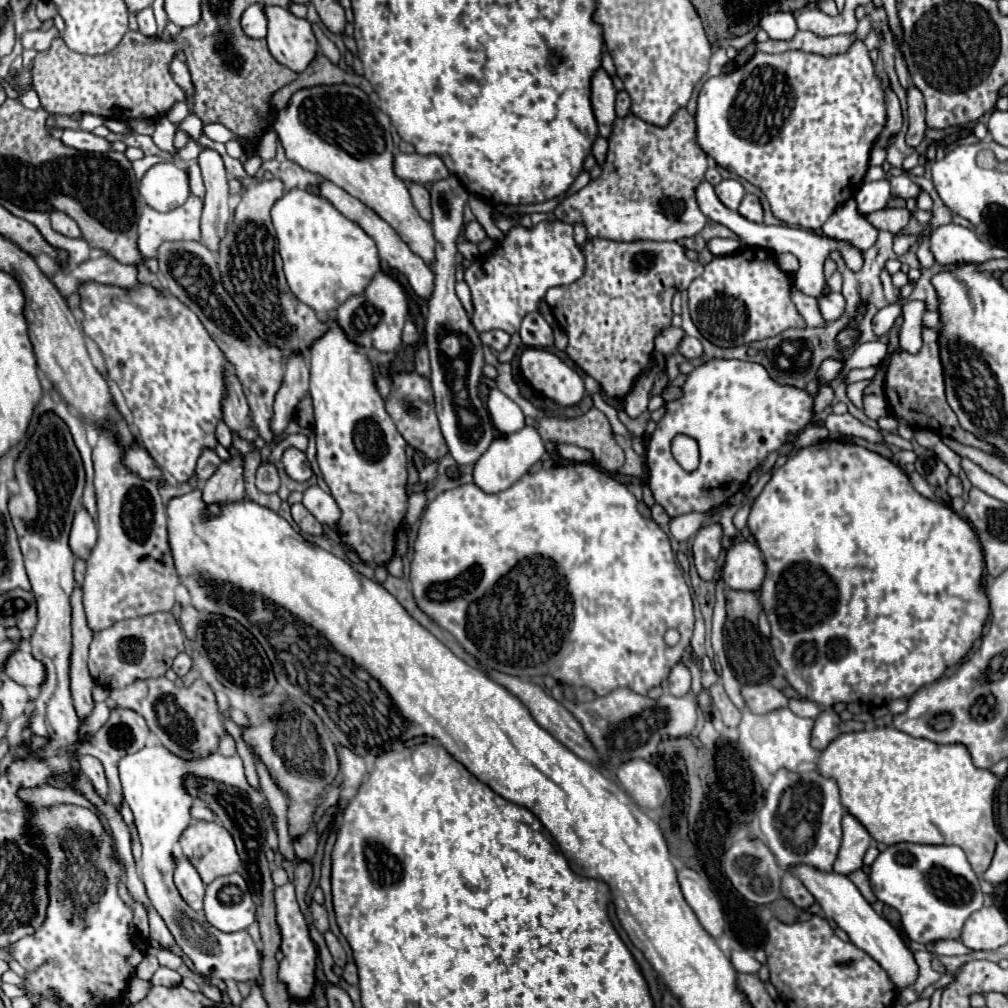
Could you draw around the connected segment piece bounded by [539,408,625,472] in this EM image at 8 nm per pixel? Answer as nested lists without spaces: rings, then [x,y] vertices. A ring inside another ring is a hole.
[[[589,410],[585,416],[579,418],[569,418],[569,420],[559,420],[559,418],[543,418],[539,422],[539,436],[543,440],[555,440],[561,444],[575,444],[581,448],[587,448],[595,454],[595,460],[599,462],[599,466],[603,466],[607,472],[615,472],[623,466],[625,456],[623,450],[619,448],[619,444],[613,440],[613,432],[611,426],[607,422],[607,418],[599,412],[599,410]]]

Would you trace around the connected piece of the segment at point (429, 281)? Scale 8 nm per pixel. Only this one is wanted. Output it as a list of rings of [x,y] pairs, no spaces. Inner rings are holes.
[[[323,182],[323,184],[319,186],[319,190],[321,190],[321,196],[327,198],[343,216],[347,216],[349,220],[357,222],[357,224],[375,240],[377,250],[379,250],[379,258],[387,260],[391,268],[395,268],[395,270],[399,270],[401,274],[405,274],[405,278],[409,280],[411,288],[415,290],[415,294],[417,294],[419,298],[423,298],[423,300],[429,300],[429,298],[431,298],[431,294],[433,294],[433,282],[435,282],[435,272],[431,270],[431,266],[429,266],[423,258],[419,258],[417,254],[413,254],[413,252],[409,250],[409,246],[395,234],[395,230],[393,230],[385,220],[381,220],[371,208],[367,208],[363,202],[359,202],[359,200],[353,198],[349,192],[345,192],[343,188],[335,186],[333,182]]]

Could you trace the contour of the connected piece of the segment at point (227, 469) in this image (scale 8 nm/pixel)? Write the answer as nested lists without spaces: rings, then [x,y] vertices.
[[[233,456],[229,464],[221,464],[221,468],[203,484],[203,502],[207,504],[207,512],[217,516],[221,506],[229,502],[241,502],[245,498],[243,486],[243,460]]]

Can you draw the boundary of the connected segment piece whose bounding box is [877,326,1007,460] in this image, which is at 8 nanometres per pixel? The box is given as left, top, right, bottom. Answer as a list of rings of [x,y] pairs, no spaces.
[[[923,326],[923,348],[917,354],[909,354],[903,348],[897,348],[891,358],[885,372],[885,398],[889,402],[887,416],[879,418],[879,428],[887,432],[897,432],[899,424],[907,424],[909,428],[927,428],[937,432],[943,438],[953,438],[965,446],[979,448],[991,456],[997,456],[1001,460],[1007,460],[1001,450],[997,450],[993,444],[987,444],[985,440],[975,438],[971,432],[965,432],[955,412],[949,408],[945,398],[945,380],[943,380],[943,364],[939,356],[939,330]]]

